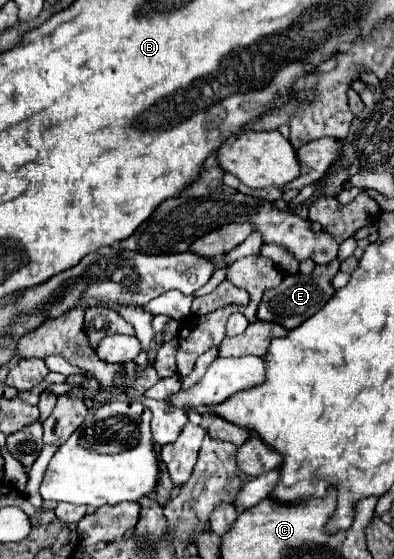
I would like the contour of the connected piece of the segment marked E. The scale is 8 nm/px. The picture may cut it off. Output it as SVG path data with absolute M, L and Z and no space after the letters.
M334 259L328 265L316 265L312 275L302 275L302 273L286 275L280 287L264 293L264 301L260 303L258 313L256 313L258 319L260 321L276 321L276 323L284 325L286 329L300 327L300 323L304 323L308 317L318 313L324 307L324 303L328 303L328 299L334 295L332 279L338 271L340 271L340 261Z

